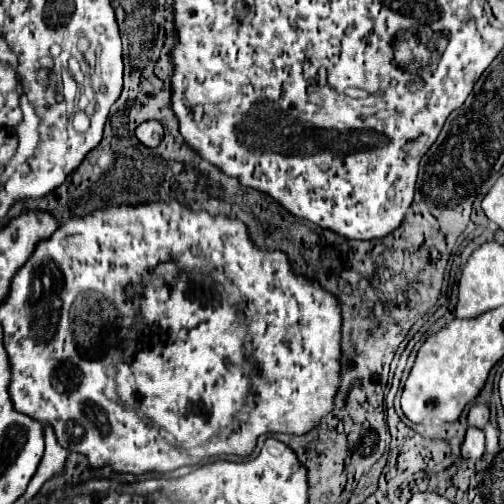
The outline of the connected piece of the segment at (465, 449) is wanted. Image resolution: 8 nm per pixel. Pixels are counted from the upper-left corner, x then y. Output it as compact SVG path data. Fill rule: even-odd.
M469 428L465 434L465 442L461 446L461 454L467 460L479 460L485 452L485 434L479 428Z

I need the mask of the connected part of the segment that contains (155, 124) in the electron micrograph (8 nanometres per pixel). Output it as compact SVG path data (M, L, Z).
M147 120L147 122L137 126L135 134L141 140L141 144L145 144L149 148L155 148L163 140L163 126L161 126L159 120Z

